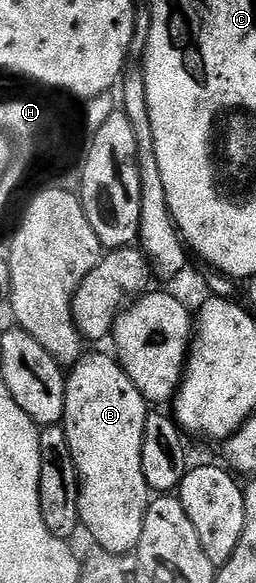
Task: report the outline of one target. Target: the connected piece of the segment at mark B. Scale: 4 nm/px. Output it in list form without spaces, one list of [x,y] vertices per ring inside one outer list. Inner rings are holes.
[[[84,353],[83,357],[70,367],[65,378],[67,387],[61,431],[63,430],[64,436],[67,437],[67,446],[71,449],[71,462],[79,473],[77,502],[79,498],[79,518],[83,521],[84,528],[91,533],[94,545],[98,549],[115,554],[130,554],[139,549],[147,505],[153,497],[153,491],[147,485],[145,472],[141,468],[141,444],[149,403],[141,396],[137,384],[129,380],[118,361],[108,354]]]

